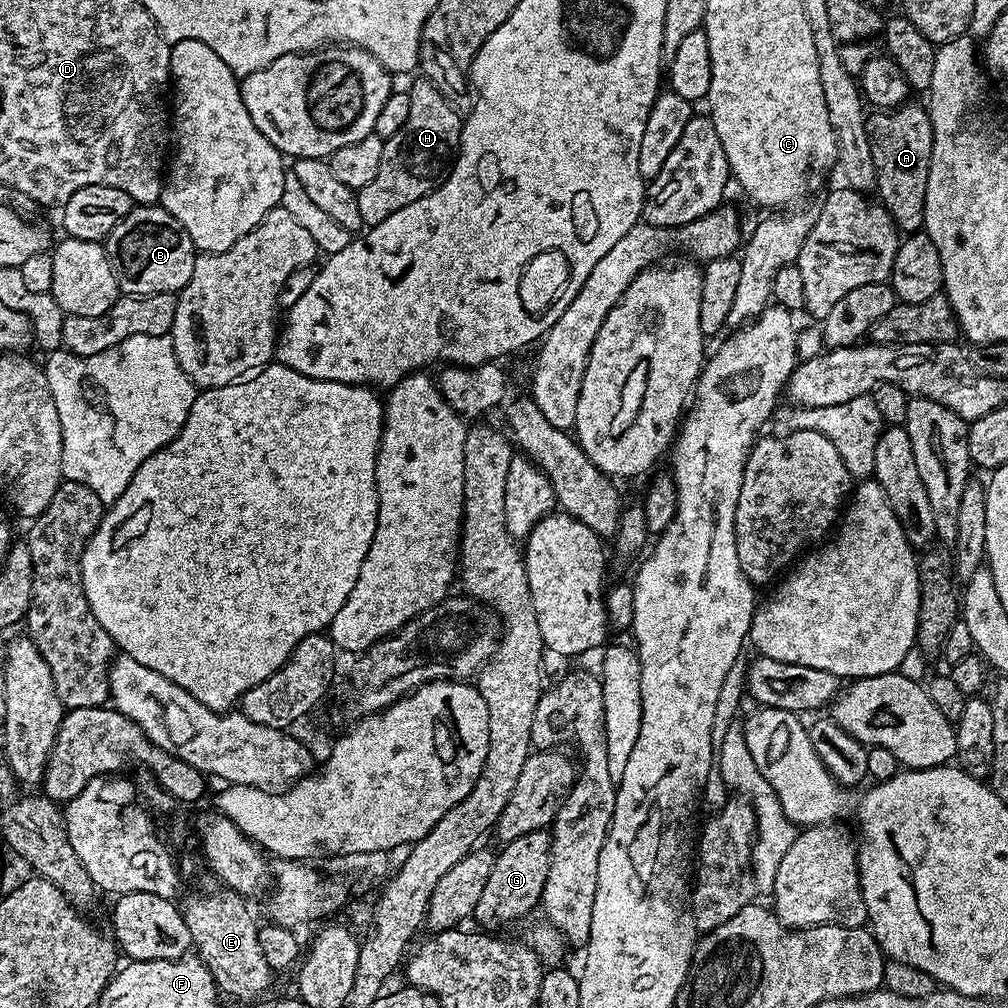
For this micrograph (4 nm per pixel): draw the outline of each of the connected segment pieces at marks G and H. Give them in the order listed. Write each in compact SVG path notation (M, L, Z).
M547 831L531 832L522 834L522 838L514 838L499 849L494 864L494 870L490 872L490 882L486 882L486 890L482 890L482 898L478 898L478 906L474 913L474 920L477 920L479 927L484 930L500 928L503 924L512 924L523 916L528 916L532 911L537 911L544 895L546 886L546 874L550 870L550 850L552 849L552 838Z
M419 78L407 89L410 98L410 115L406 126L398 130L389 140L385 140L382 150L382 163L378 174L370 186L358 189L358 210L365 226L371 226L390 218L394 210L418 202L426 194L438 187L451 169L460 146L462 116L448 105L449 101L426 78Z

